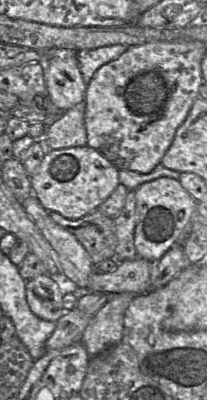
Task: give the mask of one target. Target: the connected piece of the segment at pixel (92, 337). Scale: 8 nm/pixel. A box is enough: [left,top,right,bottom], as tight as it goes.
[81,292,136,357]

